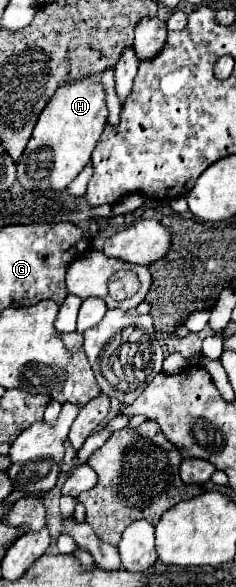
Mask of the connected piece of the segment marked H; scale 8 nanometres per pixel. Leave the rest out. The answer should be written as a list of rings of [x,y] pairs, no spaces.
[[[99,76],[61,84],[35,124],[25,154],[17,164],[17,180],[27,190],[65,190],[89,162],[105,122],[107,106]]]

